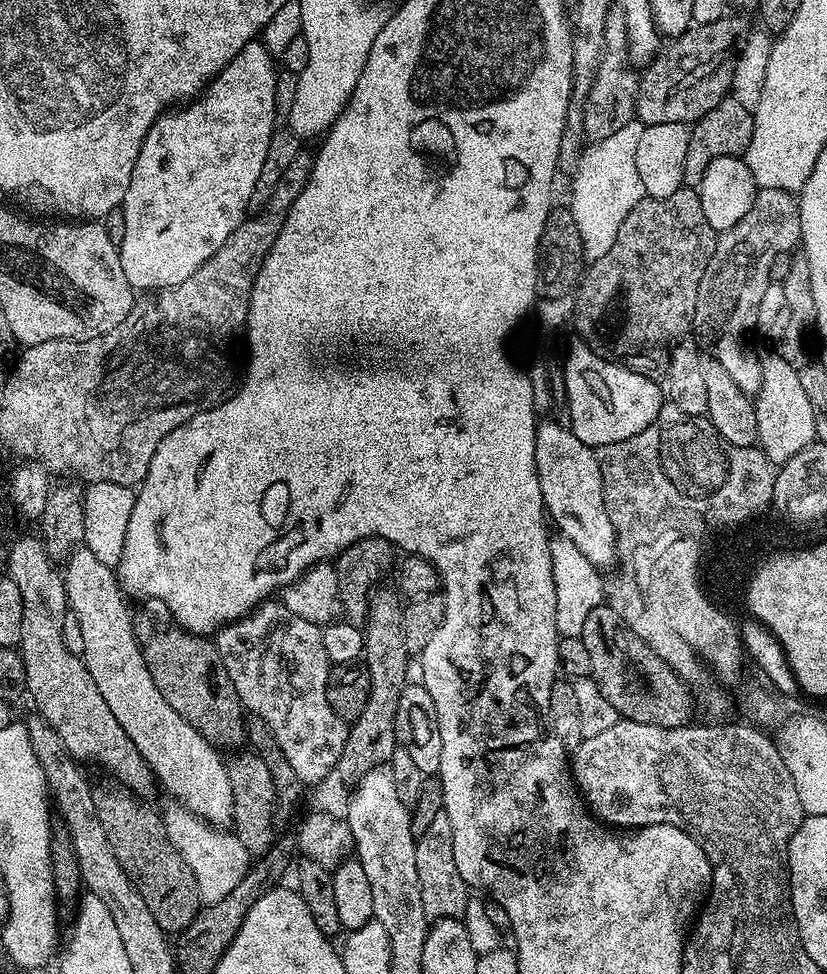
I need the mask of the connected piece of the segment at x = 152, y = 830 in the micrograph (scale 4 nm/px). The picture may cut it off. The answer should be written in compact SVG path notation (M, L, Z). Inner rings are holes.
M96 792L98 819L106 829L106 838L110 838L114 858L118 858L122 870L126 870L138 894L142 894L142 902L150 906L150 914L154 914L154 922L158 922L160 929L166 934L180 934L202 907L194 870L186 866L186 858L182 858L174 842L170 842L161 813L147 808L144 805L147 803L137 797L120 792Z

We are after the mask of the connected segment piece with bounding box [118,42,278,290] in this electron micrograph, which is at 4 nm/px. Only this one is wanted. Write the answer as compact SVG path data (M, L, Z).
M253 42L247 44L245 48L234 57L233 60L222 69L221 72L208 83L199 98L177 107L175 110L165 111L150 126L146 138L142 142L142 150L138 154L138 162L134 162L134 174L130 174L130 186L126 186L124 195L123 210L126 218L126 234L122 242L118 245L120 257L122 258L122 270L126 270L126 278L131 282L136 290L159 290L178 286L178 282L186 282L226 238L240 225L249 215L250 194L254 194L254 182L258 182L258 174L262 174L262 162L266 158L266 150L270 147L272 131L278 127L278 117L274 106L274 82L276 81L277 65L272 65L273 53L265 50L263 43Z

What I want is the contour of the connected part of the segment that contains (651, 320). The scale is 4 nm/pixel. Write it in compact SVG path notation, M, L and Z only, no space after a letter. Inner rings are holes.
M682 186L674 194L670 194L666 198L658 198L657 200L645 198L638 202L638 206L627 209L622 226L618 230L618 238L614 238L614 246L610 246L610 250L606 250L606 254L602 254L602 258L593 260L587 265L589 267L588 273L585 274L580 289L574 292L575 308L572 312L571 323L576 324L575 335L594 349L602 359L610 360L614 364L623 364L625 368L634 370L643 376L649 376L651 380L663 381L668 374L668 357L676 341L687 333L684 331L689 331L692 328L692 315L696 309L698 290L706 266L716 249L717 235L718 233L710 226L710 222L706 222L706 214L702 214L700 193L694 188Z

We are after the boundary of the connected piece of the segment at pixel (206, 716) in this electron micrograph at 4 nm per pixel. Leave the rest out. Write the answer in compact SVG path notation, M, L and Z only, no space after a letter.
M179 626L171 627L152 628L145 636L143 633L140 640L140 649L146 658L150 678L154 678L154 686L162 690L162 698L166 698L166 702L170 702L170 706L174 706L198 734L217 745L243 741L246 709L234 690L234 682L230 682L221 649L211 639L185 632Z

